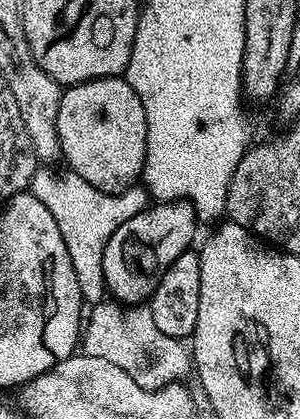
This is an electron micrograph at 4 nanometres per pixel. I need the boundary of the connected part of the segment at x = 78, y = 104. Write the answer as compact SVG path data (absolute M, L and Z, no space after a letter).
M126 78L90 79L87 83L68 86L57 109L57 133L65 163L67 159L66 166L85 177L89 185L111 195L120 195L125 189L140 182L147 152L147 118L141 105L141 97L137 97L135 90L127 84Z

